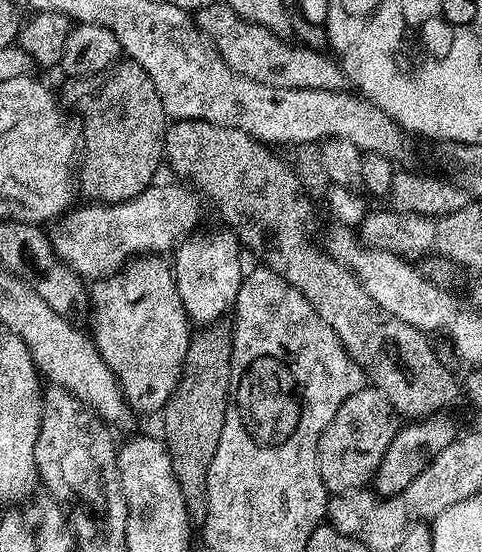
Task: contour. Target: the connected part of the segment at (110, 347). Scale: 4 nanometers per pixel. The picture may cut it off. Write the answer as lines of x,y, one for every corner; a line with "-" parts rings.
141,254
120,272
92,281
93,344
115,374
130,409
157,412
164,409
181,377
191,321
176,289
172,267
157,254

